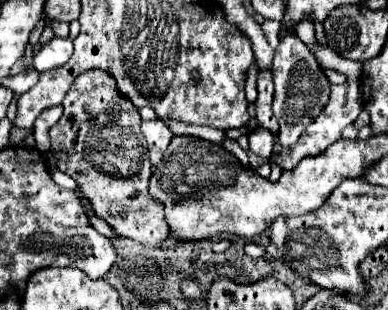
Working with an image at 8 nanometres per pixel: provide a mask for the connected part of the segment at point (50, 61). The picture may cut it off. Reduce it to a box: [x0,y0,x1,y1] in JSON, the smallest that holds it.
[34,37,74,73]

